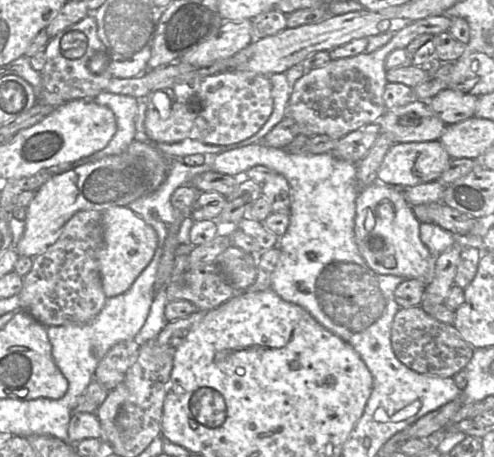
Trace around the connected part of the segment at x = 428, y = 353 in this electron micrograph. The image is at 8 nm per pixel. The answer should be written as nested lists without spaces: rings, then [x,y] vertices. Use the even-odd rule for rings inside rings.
[[[420,305],[397,311],[391,327],[391,346],[396,358],[411,370],[439,377],[453,377],[464,369],[475,350],[461,337],[454,325],[433,319]]]

